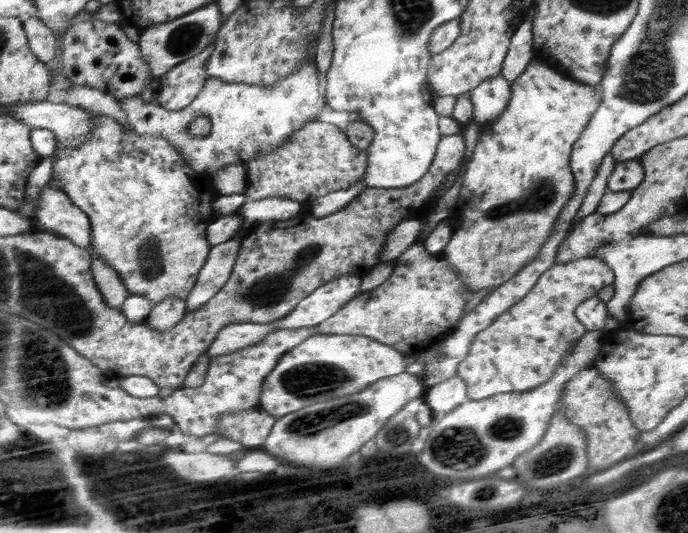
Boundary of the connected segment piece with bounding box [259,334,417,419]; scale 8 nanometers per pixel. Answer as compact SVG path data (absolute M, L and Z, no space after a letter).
M361 335L310 336L291 348L262 383L260 406L274 418L296 412L311 404L366 390L373 382L404 372L417 356L406 356L374 339Z

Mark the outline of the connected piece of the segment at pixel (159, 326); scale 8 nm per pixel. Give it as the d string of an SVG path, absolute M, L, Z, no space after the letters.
M171 296L153 305L153 309L149 312L145 322L152 331L170 331L181 321L186 312L185 299L179 298L179 296Z

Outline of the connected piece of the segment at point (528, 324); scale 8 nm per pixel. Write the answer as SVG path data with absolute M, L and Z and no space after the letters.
M586 257L580 260L554 264L543 272L536 284L520 302L511 306L504 314L497 316L488 328L478 332L470 343L468 356L459 364L457 376L467 386L467 398L482 400L496 394L518 391L532 391L540 384L548 382L566 357L585 333L584 325L575 317L575 308L585 300L597 296L597 292L614 282L613 270L598 257Z

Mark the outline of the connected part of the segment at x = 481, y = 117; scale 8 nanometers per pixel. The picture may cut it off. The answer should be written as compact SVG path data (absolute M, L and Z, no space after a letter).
M500 74L484 80L469 93L473 104L473 119L483 130L504 112L511 97L509 80Z

